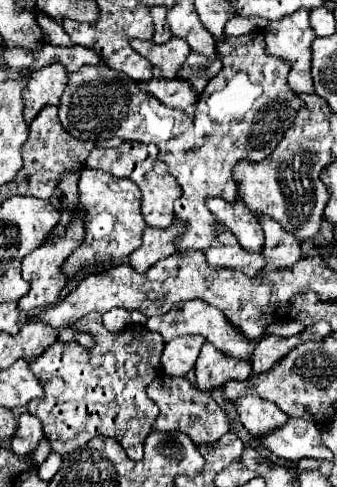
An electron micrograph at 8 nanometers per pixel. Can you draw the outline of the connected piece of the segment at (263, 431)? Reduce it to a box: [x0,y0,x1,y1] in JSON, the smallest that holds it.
[235,397,289,439]

